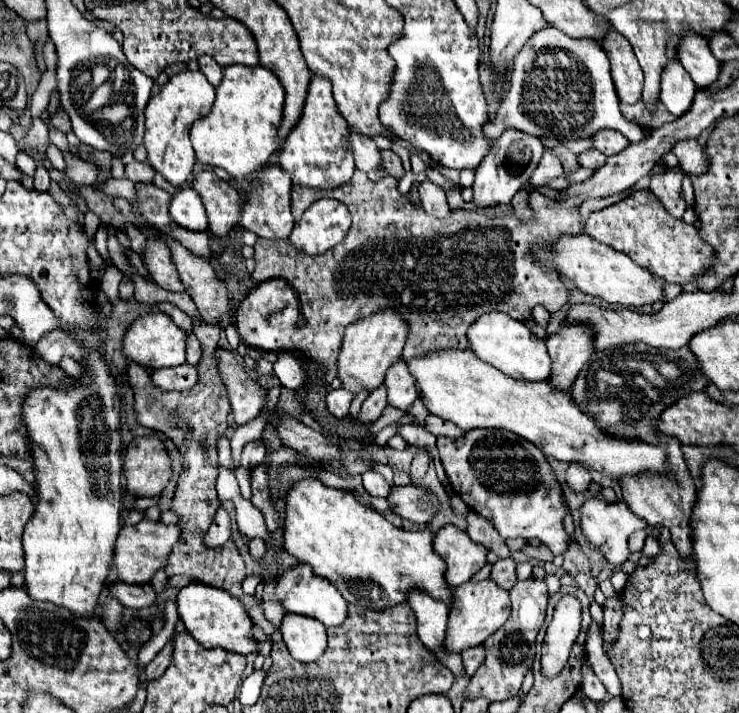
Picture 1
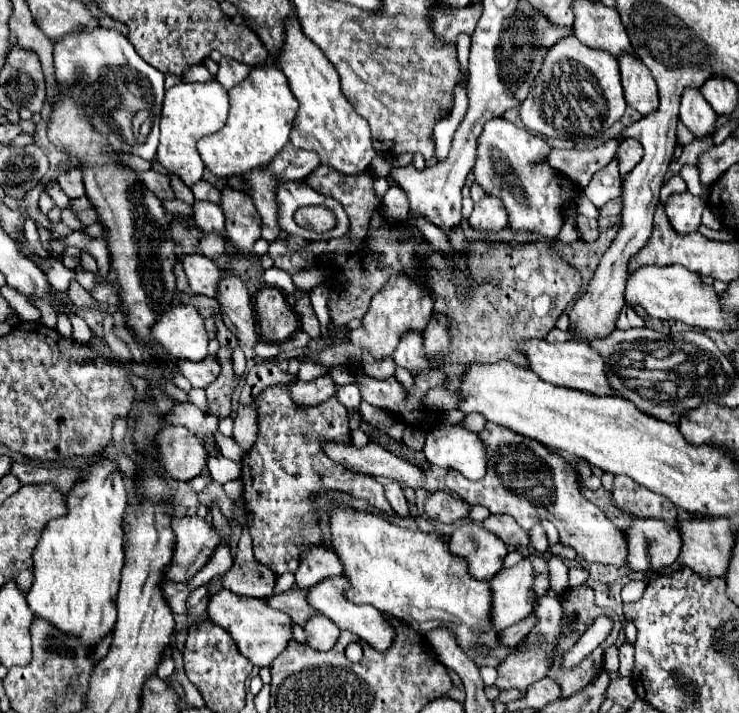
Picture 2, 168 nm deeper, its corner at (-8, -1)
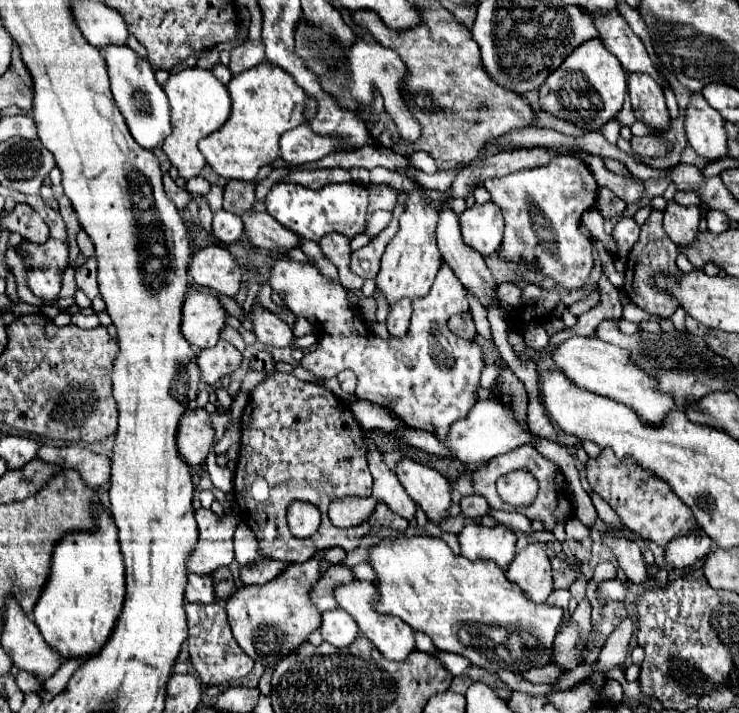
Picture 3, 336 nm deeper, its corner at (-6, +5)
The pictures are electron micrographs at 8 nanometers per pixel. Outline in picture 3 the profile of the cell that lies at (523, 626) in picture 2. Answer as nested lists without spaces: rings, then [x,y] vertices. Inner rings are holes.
[[[563,589],[563,591],[553,591],[553,595],[549,595],[547,603],[549,603],[549,605],[555,605],[555,607],[561,607],[561,609],[567,609],[569,597],[571,597],[571,593],[569,593],[567,589]]]

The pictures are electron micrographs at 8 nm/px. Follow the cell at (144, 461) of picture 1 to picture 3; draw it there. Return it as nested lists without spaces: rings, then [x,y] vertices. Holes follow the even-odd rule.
[[[189,407],[179,421],[175,439],[181,459],[185,457],[189,467],[199,467],[211,449],[213,435],[209,413],[205,409]]]

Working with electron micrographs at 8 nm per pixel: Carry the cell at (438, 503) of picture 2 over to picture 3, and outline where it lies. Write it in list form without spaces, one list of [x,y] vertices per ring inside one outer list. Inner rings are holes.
[[[469,495],[469,497],[461,497],[459,507],[461,507],[461,515],[471,517],[471,519],[483,517],[483,515],[487,513],[487,509],[489,509],[487,501],[485,501],[481,495]]]

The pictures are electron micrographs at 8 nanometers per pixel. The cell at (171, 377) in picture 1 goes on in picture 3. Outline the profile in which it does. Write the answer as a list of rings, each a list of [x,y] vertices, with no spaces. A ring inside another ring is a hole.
[[[217,341],[215,347],[203,349],[197,355],[197,367],[201,371],[201,381],[215,385],[223,375],[233,373],[241,363],[241,353],[227,341]]]

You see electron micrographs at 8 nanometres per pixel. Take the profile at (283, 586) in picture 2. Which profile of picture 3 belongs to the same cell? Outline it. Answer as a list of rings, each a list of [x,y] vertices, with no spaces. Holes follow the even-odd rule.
[[[313,557],[299,565],[289,565],[281,575],[265,585],[239,587],[227,599],[227,617],[233,629],[233,637],[239,647],[255,661],[263,665],[277,665],[285,655],[293,653],[307,635],[321,625],[321,613],[309,603],[307,593],[311,585],[321,577],[319,561]]]

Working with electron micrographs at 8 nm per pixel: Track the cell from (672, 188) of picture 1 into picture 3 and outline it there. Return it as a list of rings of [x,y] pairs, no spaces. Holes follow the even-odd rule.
[[[667,201],[663,227],[667,235],[677,245],[691,243],[699,233],[699,207],[697,205],[679,205],[677,201]]]

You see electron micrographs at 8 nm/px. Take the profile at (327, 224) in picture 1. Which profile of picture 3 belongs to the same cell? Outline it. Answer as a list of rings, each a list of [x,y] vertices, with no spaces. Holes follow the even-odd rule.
[[[275,183],[265,197],[267,213],[277,219],[285,229],[311,239],[321,241],[327,233],[343,233],[355,237],[365,229],[367,217],[367,189],[359,183],[329,183],[319,191],[313,191],[299,183]]]

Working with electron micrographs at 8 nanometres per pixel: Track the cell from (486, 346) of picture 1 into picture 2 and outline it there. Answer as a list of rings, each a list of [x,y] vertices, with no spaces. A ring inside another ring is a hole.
[[[539,339],[523,341],[521,349],[529,359],[529,367],[543,377],[543,381],[551,381],[553,385],[563,385],[569,389],[579,389],[593,395],[617,395],[609,385],[605,375],[603,357],[585,341],[567,341],[567,343],[547,343]]]

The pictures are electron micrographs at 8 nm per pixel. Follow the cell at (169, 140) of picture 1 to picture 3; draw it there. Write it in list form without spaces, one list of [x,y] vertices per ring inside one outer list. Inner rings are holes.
[[[193,67],[171,73],[163,89],[171,105],[171,127],[173,127],[173,133],[163,141],[163,151],[169,157],[169,161],[179,169],[179,175],[183,179],[197,177],[199,171],[205,167],[205,159],[197,149],[199,139],[211,135],[229,119],[231,101],[227,87],[221,81],[217,81],[211,71]]]

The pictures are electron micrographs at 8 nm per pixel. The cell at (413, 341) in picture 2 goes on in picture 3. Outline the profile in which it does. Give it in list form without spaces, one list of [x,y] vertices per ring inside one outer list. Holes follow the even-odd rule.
[[[401,299],[393,307],[389,307],[387,317],[389,335],[393,339],[403,339],[405,331],[409,331],[409,319],[411,319],[411,303],[407,299]]]

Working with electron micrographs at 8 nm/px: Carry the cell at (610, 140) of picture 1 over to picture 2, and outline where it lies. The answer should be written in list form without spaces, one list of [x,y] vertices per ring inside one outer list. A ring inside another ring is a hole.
[[[625,139],[619,145],[617,153],[619,153],[619,173],[621,173],[621,177],[623,177],[623,173],[629,173],[643,159],[643,147],[635,139]]]

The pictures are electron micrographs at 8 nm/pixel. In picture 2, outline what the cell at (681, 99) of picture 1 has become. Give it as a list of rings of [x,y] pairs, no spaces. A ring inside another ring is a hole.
[[[687,89],[687,93],[683,93],[679,119],[693,133],[695,139],[707,139],[715,133],[717,115],[711,105],[707,105],[707,101],[701,97],[699,89]]]

